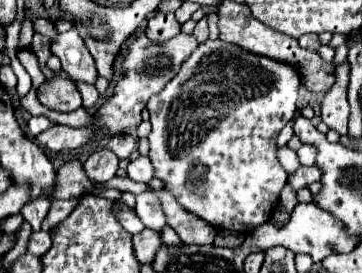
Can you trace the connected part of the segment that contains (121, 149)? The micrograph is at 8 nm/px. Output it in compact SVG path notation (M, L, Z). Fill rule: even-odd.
M127 133L115 135L115 137L111 137L111 139L109 139L107 149L109 149L109 151L113 151L119 159L129 159L131 151L135 149L135 139L133 139L131 135L127 135Z

